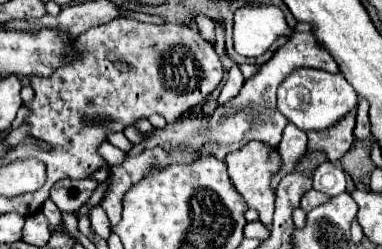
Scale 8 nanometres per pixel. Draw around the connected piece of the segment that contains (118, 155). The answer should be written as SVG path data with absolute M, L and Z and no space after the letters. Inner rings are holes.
M104 142L104 144L102 144L102 148L100 148L100 152L102 152L102 156L106 158L106 162L108 162L108 164L112 164L112 166L116 166L116 164L124 162L124 156L126 156L122 150L114 148L110 142Z

